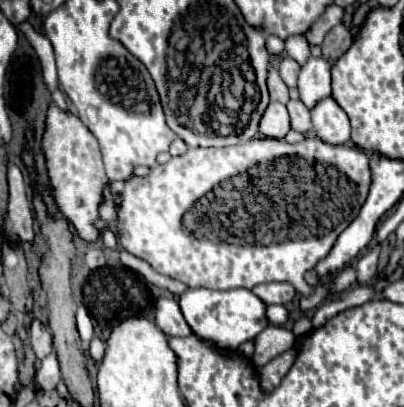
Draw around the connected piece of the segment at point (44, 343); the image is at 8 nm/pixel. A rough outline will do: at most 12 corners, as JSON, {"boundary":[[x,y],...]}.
{"boundary":[[41,321],[31,323],[29,339],[37,359],[53,351],[51,333]]}

